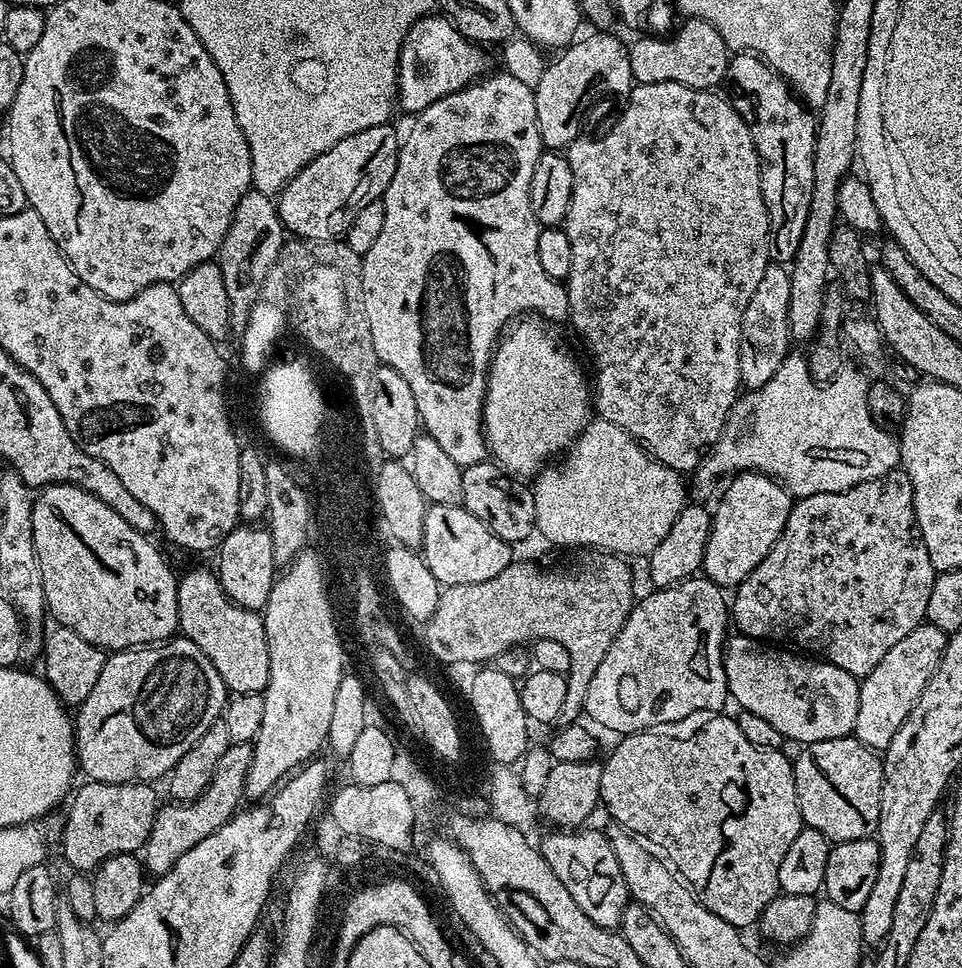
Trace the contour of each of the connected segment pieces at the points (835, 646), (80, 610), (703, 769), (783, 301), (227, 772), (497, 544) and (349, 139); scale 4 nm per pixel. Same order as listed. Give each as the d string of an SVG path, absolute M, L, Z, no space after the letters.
M893 470L885 476L867 480L845 492L827 492L799 497L792 505L778 542L774 542L766 558L762 558L762 562L754 566L750 575L741 584L736 585L734 589L736 597L731 597L730 600L730 620L735 631L741 636L749 636L751 640L771 642L776 646L791 646L801 653L811 654L821 661L841 667L847 674L863 678L870 674L870 670L874 670L874 666L878 666L878 662L882 662L882 658L886 658L886 650L890 650L890 646L898 646L898 642L902 642L902 638L906 638L910 630L925 623L927 607L937 575L936 567L930 562L926 542L916 521L912 483L903 470Z
M49 484L33 499L33 538L42 570L47 611L57 625L82 634L86 642L105 650L129 646L155 646L177 635L180 615L176 601L177 573L168 569L164 556L122 514L110 510L94 494L73 484Z
M712 714L708 720L696 732L696 740L679 740L676 736L663 736L663 731L649 730L647 732L634 732L623 737L624 740L608 756L608 761L603 761L598 777L598 796L608 807L608 812L613 816L615 823L619 827L643 838L649 845L661 848L665 852L667 863L678 873L681 880L689 885L696 893L696 899L706 910L718 914L726 922L730 922L737 930L744 930L747 924L755 925L760 919L760 915L766 910L766 906L780 892L778 882L778 870L782 866L782 858L786 858L786 850L790 850L794 838L798 838L801 828L805 827L805 822L800 817L798 810L798 798L796 797L796 783L794 782L794 767L791 759L787 760L783 751L775 748L759 748L754 746L754 742L749 742L742 735L742 730L738 730L738 722L731 715Z
M769 262L762 282L758 282L758 290L754 290L746 306L740 335L740 383L745 389L755 390L766 386L766 382L770 382L784 361L789 359L788 344L792 340L788 325L791 285L789 269L785 265Z
M234 744L218 758L218 766L214 770L211 782L196 800L187 802L161 803L156 809L154 824L148 835L148 841L142 849L142 864L154 876L170 870L186 850L194 850L202 838L214 834L228 819L236 815L241 807L240 800L244 795L244 779L252 761L252 748L248 744Z
M434 504L424 509L422 555L430 574L442 586L490 582L513 563L513 545L491 532L460 504Z
M391 123L379 124L342 138L280 189L275 208L284 228L293 237L326 240L343 237L358 210L383 197L390 178L394 178L396 156L402 143L392 127Z

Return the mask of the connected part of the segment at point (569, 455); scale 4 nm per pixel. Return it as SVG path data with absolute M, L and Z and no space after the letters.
M591 419L562 459L561 465L554 462L542 468L532 484L535 531L558 546L646 558L666 538L687 503L681 473L657 462L609 420Z

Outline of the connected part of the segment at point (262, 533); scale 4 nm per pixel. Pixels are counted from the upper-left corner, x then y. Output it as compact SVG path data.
M252 524L239 525L224 537L216 555L216 573L227 596L243 608L263 611L276 581L275 552L268 530Z

